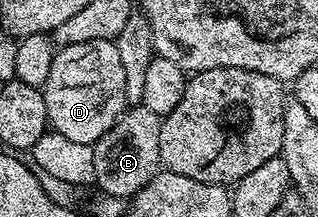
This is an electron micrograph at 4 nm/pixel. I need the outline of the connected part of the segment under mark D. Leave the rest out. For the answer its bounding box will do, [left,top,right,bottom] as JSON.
[43,41,127,146]

